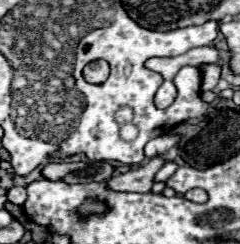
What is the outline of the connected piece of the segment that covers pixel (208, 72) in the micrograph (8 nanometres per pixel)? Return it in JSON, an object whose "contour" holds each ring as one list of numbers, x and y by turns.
{"contour":[[203,65,201,67,201,91,213,91,220,79,221,65]]}

